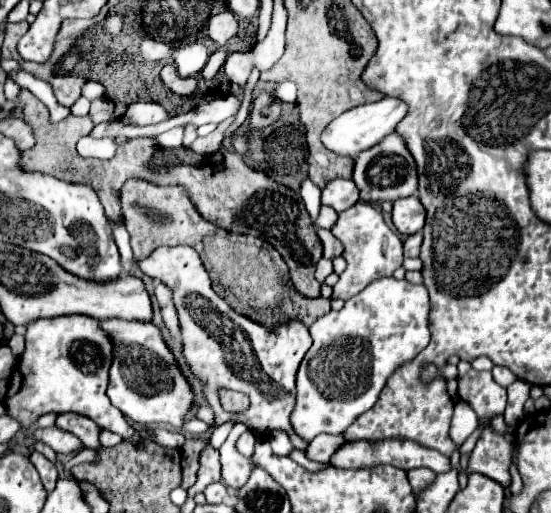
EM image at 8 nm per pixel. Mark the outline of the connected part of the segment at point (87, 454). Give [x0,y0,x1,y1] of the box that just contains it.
[64,448,94,475]

